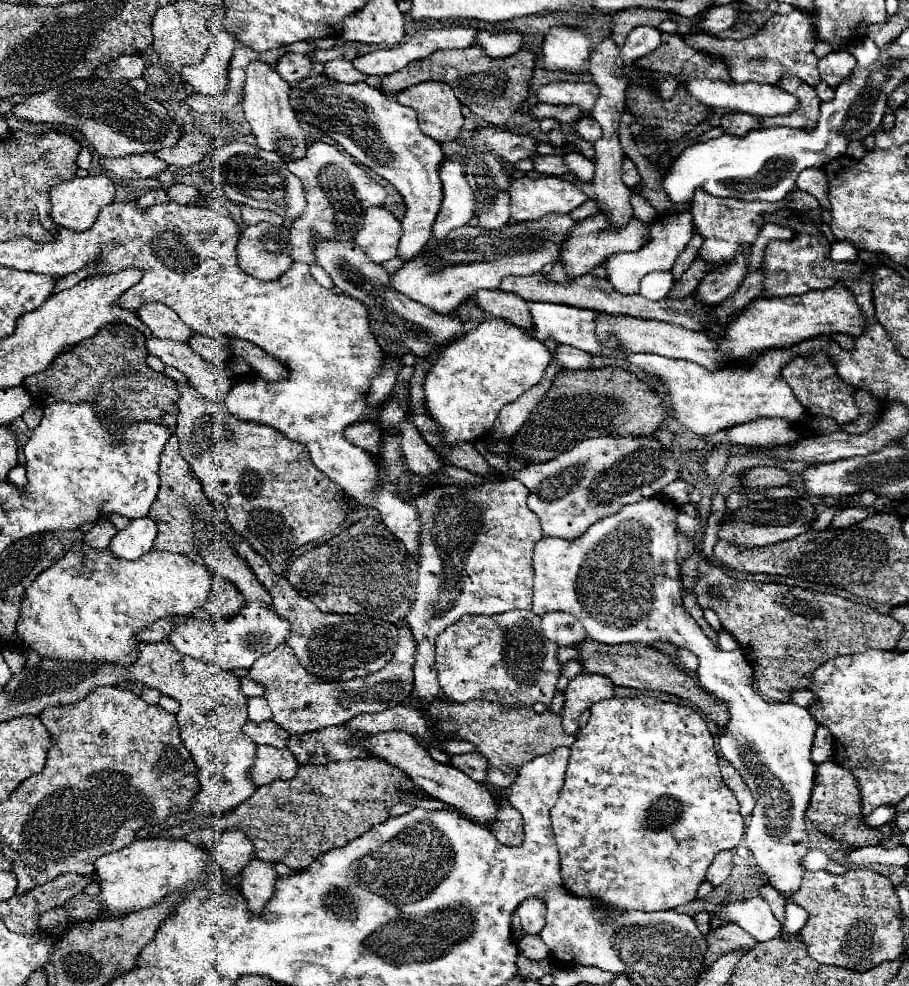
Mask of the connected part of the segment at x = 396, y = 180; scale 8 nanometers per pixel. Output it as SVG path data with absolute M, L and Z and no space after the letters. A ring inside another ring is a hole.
M323 74L299 80L291 86L289 98L299 120L329 134L353 158L389 180L403 194L407 212L403 218L399 256L405 260L417 256L423 244L431 238L431 228L443 200L437 168L441 160L445 160L445 154L439 142L419 130L415 110L397 104L393 98L387 98L379 88L369 86L367 82L343 84Z

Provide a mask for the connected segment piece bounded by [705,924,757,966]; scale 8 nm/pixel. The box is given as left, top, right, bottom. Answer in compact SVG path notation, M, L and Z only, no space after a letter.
M725 924L721 928L717 928L715 932L707 934L707 954L705 954L705 966L713 964L713 960L717 960L717 956L723 956L725 952L737 950L737 948L753 948L757 942L753 940L753 936L749 936L741 926L737 924Z

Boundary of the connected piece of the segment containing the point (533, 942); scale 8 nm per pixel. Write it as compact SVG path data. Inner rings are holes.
M525 936L517 942L519 952L531 960L543 960L549 958L549 950L545 946L545 942L541 940L541 936Z

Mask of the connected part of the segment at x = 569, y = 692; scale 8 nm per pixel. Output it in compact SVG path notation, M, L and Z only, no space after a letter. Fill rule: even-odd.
M583 672L577 678L573 678L565 688L565 706L561 712L563 718L563 730L571 736L579 730L579 716L589 706L593 706L599 700L615 696L613 682L599 674Z

